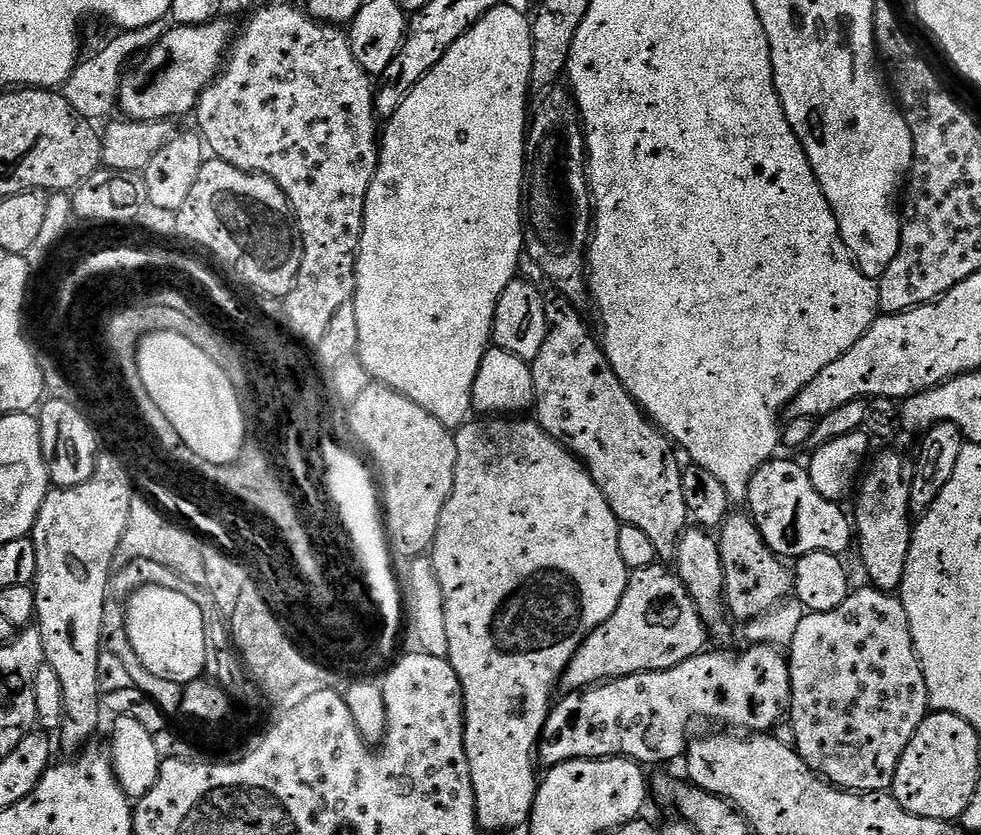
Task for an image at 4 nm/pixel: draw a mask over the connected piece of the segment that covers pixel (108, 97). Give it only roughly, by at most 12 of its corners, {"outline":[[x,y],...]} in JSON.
{"outline":[[167,16],[85,55],[62,85],[82,118],[117,111],[128,59],[175,26]]}

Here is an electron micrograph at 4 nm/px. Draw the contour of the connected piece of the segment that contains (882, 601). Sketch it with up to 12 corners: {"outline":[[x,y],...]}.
{"outline":[[849,591],[790,645],[796,753],[886,792],[930,715],[899,595]]}

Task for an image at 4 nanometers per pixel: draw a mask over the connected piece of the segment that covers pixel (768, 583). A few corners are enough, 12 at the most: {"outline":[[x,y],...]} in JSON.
{"outline":[[751,515],[718,539],[724,598],[747,622],[793,595],[794,572]]}

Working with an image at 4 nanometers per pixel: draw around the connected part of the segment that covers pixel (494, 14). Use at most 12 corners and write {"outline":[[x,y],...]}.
{"outline":[[489,10],[387,117],[358,357],[473,415],[524,247],[532,20]]}

